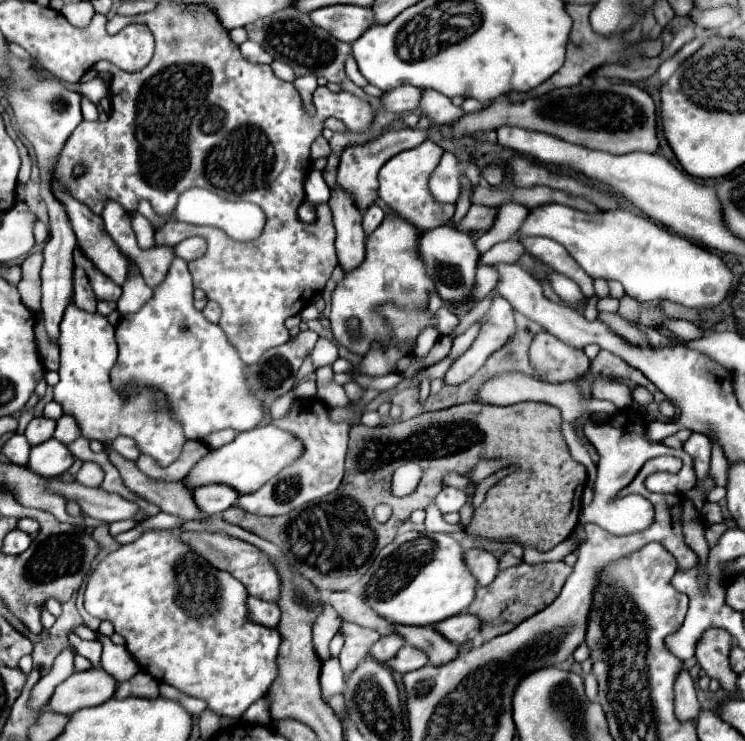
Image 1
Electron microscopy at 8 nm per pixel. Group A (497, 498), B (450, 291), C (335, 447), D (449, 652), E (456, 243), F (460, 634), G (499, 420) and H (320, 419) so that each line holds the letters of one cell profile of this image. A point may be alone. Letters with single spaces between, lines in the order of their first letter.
A G
B E
C H
D
F

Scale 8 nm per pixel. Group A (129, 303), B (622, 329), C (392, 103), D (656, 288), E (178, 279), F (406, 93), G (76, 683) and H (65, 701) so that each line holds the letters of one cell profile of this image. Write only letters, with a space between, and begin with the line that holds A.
A
B
C F
D
E
G H

